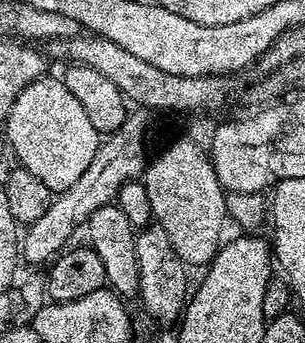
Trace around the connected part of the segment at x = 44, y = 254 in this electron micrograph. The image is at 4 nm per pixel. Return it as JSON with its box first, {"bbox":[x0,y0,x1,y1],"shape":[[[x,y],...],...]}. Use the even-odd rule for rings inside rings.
{"bbox":[22,110,153,265],"shape":[[[132,110],[125,115],[124,121],[122,122],[122,126],[118,126],[118,130],[114,130],[113,132],[107,133],[101,139],[100,145],[98,146],[98,150],[94,154],[94,159],[90,161],[90,166],[86,166],[86,170],[82,174],[82,178],[78,178],[78,182],[74,182],[74,186],[70,186],[64,192],[58,192],[53,195],[52,201],[50,202],[50,210],[46,210],[46,214],[42,214],[42,218],[38,218],[37,220],[33,220],[31,224],[27,225],[23,229],[22,232],[22,260],[25,265],[27,264],[44,264],[47,265],[49,261],[53,259],[58,253],[62,252],[68,245],[68,239],[71,238],[72,235],[75,234],[76,231],[81,231],[82,226],[87,225],[88,219],[90,218],[90,214],[94,214],[94,210],[98,210],[102,206],[106,206],[107,204],[113,203],[116,199],[117,193],[120,192],[120,187],[126,182],[130,182],[131,180],[135,180],[137,178],[143,177],[144,169],[148,167],[148,162],[150,159],[150,151],[148,152],[148,144],[144,139],[148,136],[148,131],[152,128],[152,116],[153,113],[148,110]]]}

